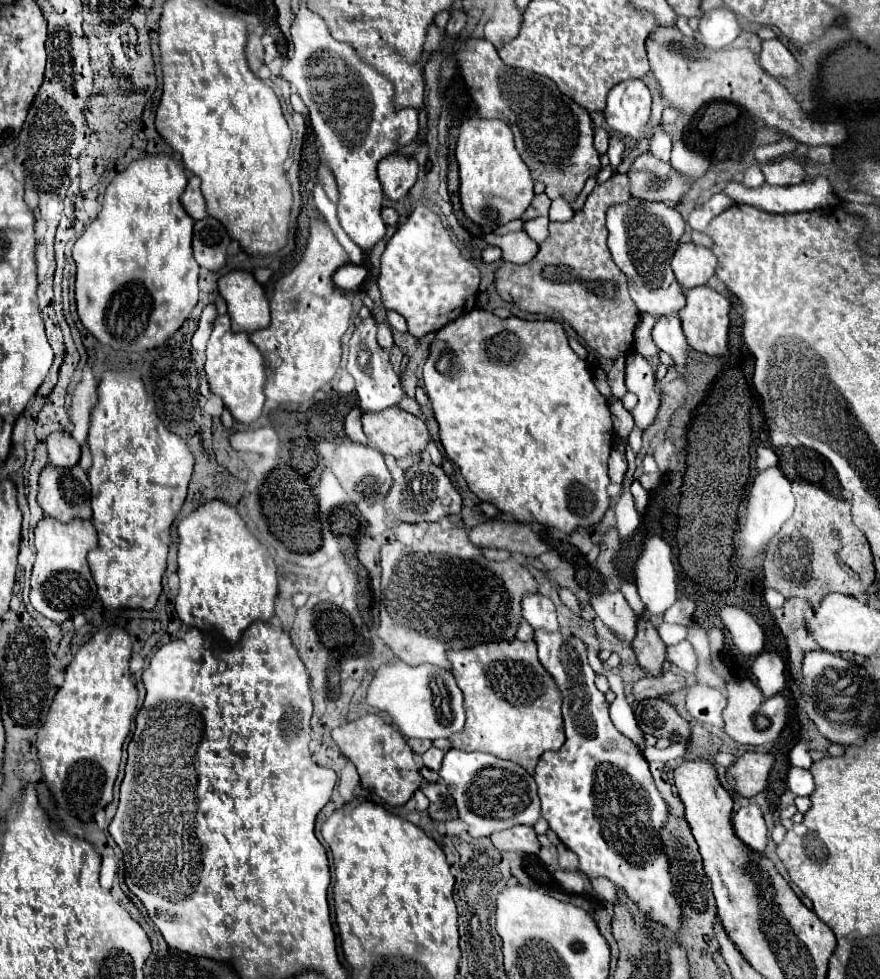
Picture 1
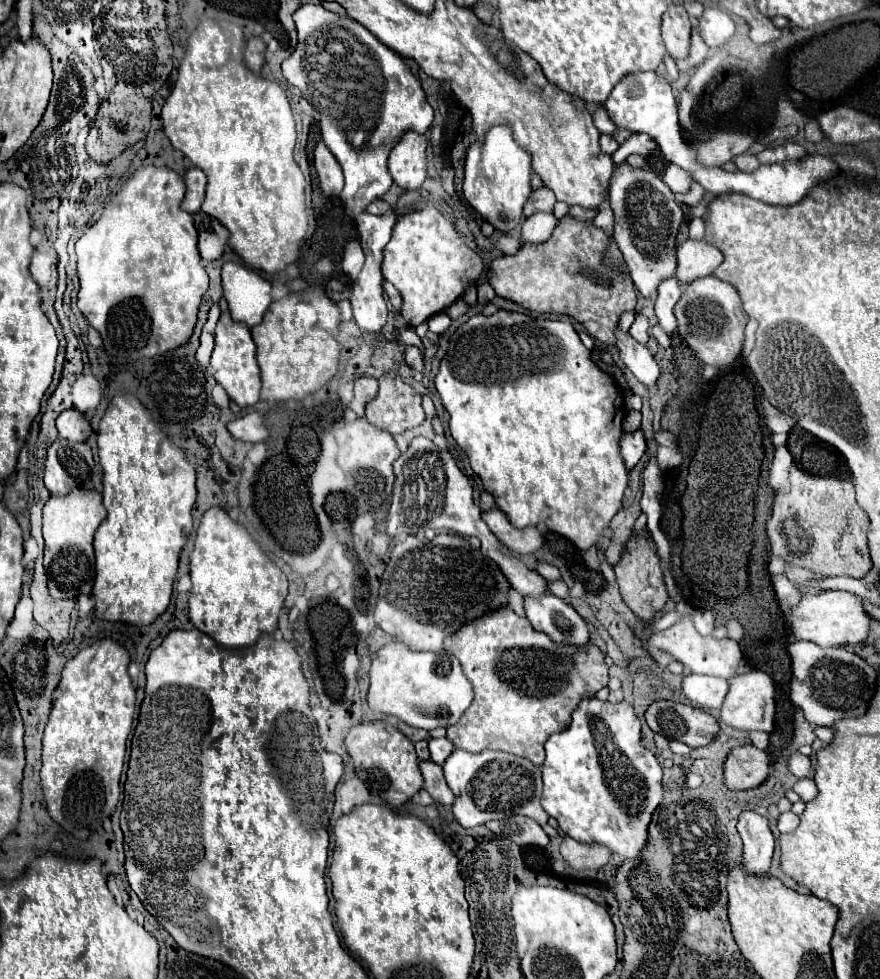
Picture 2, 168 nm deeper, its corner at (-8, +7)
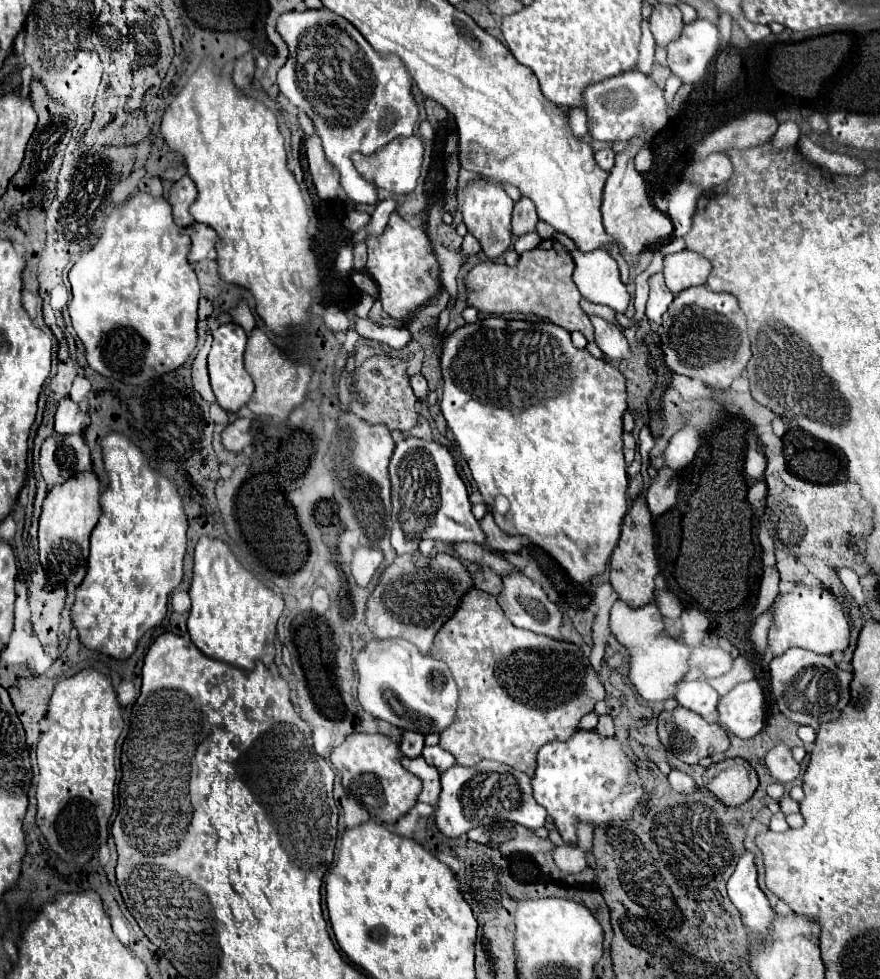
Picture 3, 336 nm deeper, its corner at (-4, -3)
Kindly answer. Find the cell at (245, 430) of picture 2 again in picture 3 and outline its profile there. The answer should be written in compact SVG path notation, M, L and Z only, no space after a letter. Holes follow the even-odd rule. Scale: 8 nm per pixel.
M236 418L236 422L228 424L222 432L222 444L226 450L240 452L250 442L252 442L252 436L250 436L250 420L248 418Z

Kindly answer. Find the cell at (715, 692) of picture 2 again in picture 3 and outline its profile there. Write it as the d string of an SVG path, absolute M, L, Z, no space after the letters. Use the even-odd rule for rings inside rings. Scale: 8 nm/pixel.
M692 680L692 682L682 682L678 686L676 700L680 706L698 712L700 716L708 716L716 710L718 704L718 692L706 682L706 680Z

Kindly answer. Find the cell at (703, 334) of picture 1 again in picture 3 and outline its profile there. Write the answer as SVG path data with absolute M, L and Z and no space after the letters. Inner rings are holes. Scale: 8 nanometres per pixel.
M694 286L676 294L662 314L660 340L664 362L672 372L702 380L714 390L728 390L750 360L746 316L738 300L726 292L712 292L708 286Z

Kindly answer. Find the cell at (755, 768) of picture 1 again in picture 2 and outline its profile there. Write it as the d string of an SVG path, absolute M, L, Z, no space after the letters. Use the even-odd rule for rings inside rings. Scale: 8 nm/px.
M752 744L734 748L724 764L724 780L730 790L750 790L760 786L770 774L770 758Z

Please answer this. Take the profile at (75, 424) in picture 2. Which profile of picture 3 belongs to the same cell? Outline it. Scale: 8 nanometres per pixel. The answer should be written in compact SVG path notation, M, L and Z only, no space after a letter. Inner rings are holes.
M62 398L56 408L56 432L58 434L82 434L86 426L90 424L90 416L80 410L78 404L74 404L70 398Z

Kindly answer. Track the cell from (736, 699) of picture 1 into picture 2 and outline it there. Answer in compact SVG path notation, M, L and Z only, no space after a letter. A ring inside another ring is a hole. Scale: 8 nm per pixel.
M750 670L746 674L732 678L728 696L722 704L722 722L726 722L732 728L746 730L746 732L752 732L752 730L772 732L774 716L776 716L776 686L774 686L774 680L766 672Z

